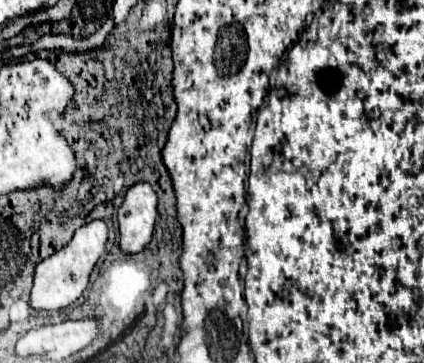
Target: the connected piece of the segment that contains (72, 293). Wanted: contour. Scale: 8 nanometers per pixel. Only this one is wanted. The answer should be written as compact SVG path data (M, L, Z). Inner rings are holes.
M94 220L94 222L78 228L74 238L60 252L42 260L36 266L36 274L34 274L34 286L32 286L32 294L30 294L32 308L60 310L60 308L66 308L72 302L76 302L82 296L82 292L88 288L88 278L94 270L94 264L104 254L106 242L108 242L108 226L104 224L104 220Z

